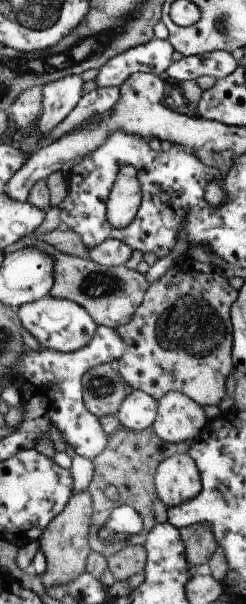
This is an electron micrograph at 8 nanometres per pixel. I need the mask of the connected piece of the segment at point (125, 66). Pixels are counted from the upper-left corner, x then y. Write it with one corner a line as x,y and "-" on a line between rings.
153,38
146,44
129,48
113,56
99,68
95,78
97,88
119,87
133,73
152,73
165,77
172,64
173,44
170,41

